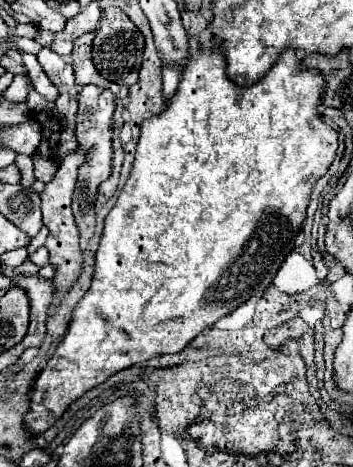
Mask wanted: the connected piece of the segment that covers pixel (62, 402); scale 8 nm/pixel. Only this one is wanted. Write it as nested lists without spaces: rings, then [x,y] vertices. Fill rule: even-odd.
[[[217,38],[209,52],[205,52],[203,48],[193,52],[193,58],[183,68],[177,94],[169,100],[169,104],[159,116],[153,116],[141,124],[141,136],[139,136],[131,174],[123,186],[123,192],[117,198],[117,204],[111,208],[111,212],[105,218],[105,228],[103,228],[97,258],[95,258],[95,272],[93,272],[91,286],[85,292],[85,296],[77,302],[63,340],[59,342],[51,358],[45,362],[45,366],[41,368],[33,384],[29,412],[25,414],[25,426],[29,428],[29,432],[49,430],[63,416],[63,412],[69,408],[71,402],[81,398],[87,390],[95,388],[97,384],[103,384],[109,376],[125,368],[131,368],[135,364],[141,364],[145,360],[151,360],[155,356],[181,352],[205,328],[213,326],[219,318],[233,312],[235,308],[239,308],[241,304],[245,304],[247,300],[265,292],[271,286],[273,276],[277,274],[277,268],[281,268],[285,256],[295,246],[293,240],[297,238],[301,224],[305,220],[305,210],[309,204],[309,194],[313,190],[313,184],[329,170],[337,152],[337,132],[321,120],[321,114],[317,110],[321,106],[321,94],[323,94],[321,88],[325,80],[319,76],[317,70],[299,70],[299,66],[301,66],[299,56],[293,54],[291,48],[287,48],[279,56],[275,66],[257,84],[241,88],[233,84],[225,74],[225,58]]]

